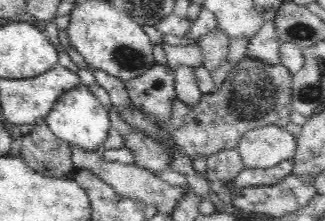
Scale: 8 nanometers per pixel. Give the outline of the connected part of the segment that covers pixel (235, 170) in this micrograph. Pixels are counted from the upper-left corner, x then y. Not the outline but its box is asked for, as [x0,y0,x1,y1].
[205,148,246,185]

